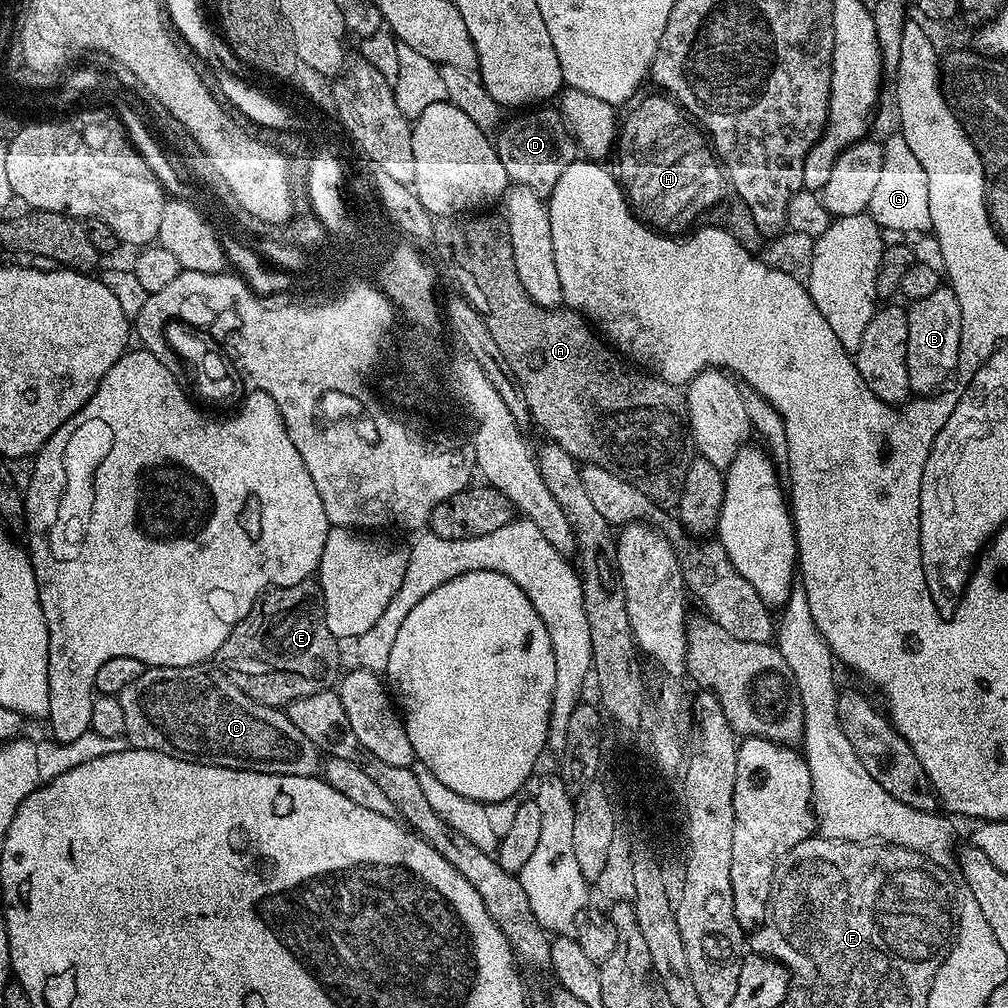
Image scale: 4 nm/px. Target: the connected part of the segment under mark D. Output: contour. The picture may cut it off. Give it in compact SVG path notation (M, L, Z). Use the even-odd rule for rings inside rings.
M540 106L535 110L524 110L508 125L495 133L496 153L506 166L506 174L512 184L530 186L534 194L545 198L552 195L554 186L558 186L558 178L562 178L562 170L570 166L578 158L578 145L572 131L564 123L563 116L552 106Z

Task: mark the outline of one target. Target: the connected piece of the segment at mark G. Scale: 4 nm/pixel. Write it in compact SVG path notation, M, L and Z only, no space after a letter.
M892 134L889 140L883 141L882 174L874 190L874 198L870 198L867 213L881 228L891 226L893 230L902 230L905 234L924 234L931 229L930 222L930 186L926 186L926 170L922 170L918 158L914 158L914 150L906 146L906 138Z

